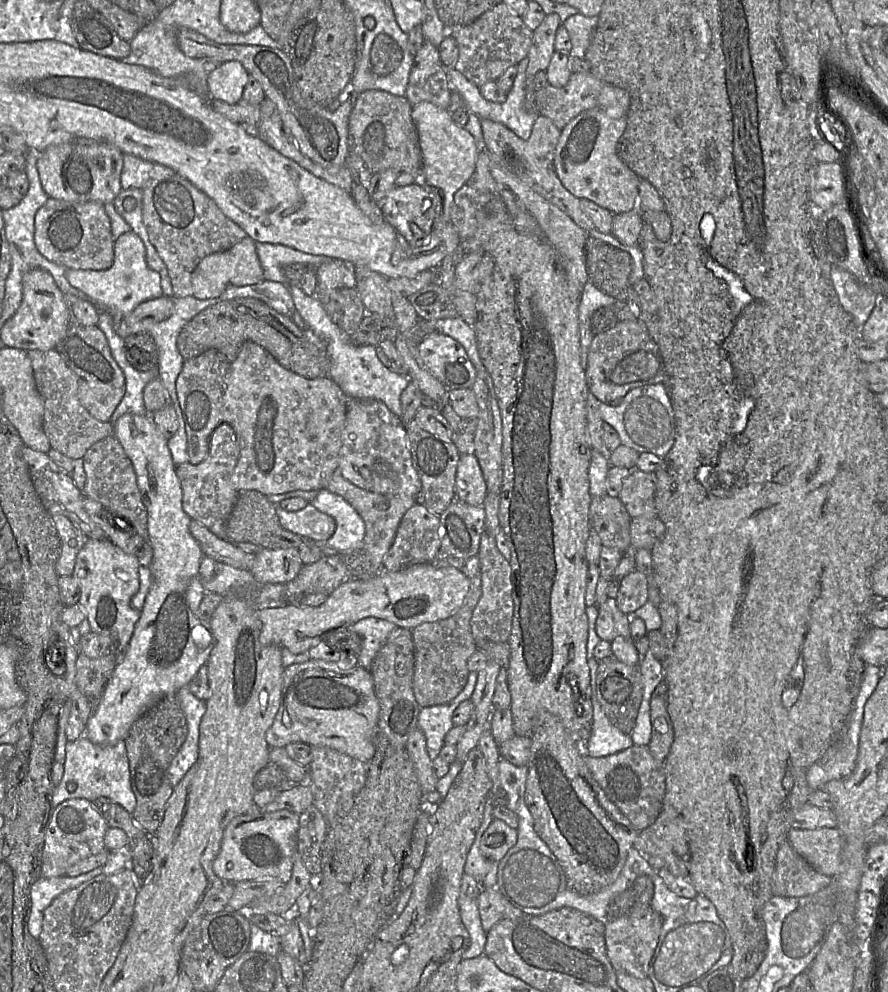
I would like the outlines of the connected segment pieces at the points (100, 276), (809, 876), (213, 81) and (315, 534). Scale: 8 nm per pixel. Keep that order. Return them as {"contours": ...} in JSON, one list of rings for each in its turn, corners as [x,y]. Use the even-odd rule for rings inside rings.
{"contours":[[[[133,231],[121,235],[114,244],[114,261],[106,270],[66,269],[68,282],[101,310],[125,316],[140,303],[162,297],[159,273],[151,270],[146,262],[145,246]]],[[[788,838],[778,849],[772,880],[773,896],[804,897],[826,888],[833,878],[819,873],[790,844]]],[[[221,63],[207,75],[208,97],[227,104],[237,104],[242,99],[248,77],[249,74],[241,63]]],[[[311,503],[298,511],[286,511],[278,504],[276,512],[284,529],[317,543],[325,543],[336,529],[335,520]]]]}

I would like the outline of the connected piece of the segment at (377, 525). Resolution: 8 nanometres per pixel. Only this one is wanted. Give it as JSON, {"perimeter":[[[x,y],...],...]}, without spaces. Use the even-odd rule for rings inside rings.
{"perimeter":[[[340,470],[334,472],[326,488],[343,497],[360,514],[365,523],[363,549],[376,566],[376,571],[384,571],[383,560],[394,541],[401,519],[419,499],[407,495],[379,494],[362,489],[344,478]]]}

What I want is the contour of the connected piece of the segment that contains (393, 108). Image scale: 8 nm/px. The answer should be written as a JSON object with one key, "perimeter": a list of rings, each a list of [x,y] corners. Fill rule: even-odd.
{"perimeter":[[[366,90],[355,97],[349,119],[349,152],[362,158],[373,174],[387,169],[408,172],[421,179],[422,154],[416,126],[412,120],[412,105],[404,96],[383,90]]]}

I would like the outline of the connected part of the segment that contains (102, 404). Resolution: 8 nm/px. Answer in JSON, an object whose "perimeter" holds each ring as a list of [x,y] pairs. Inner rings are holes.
{"perimeter":[[[70,324],[66,335],[56,346],[68,367],[78,378],[78,399],[81,405],[97,420],[111,422],[112,414],[125,394],[125,376],[112,356],[108,341],[96,326]]]}

